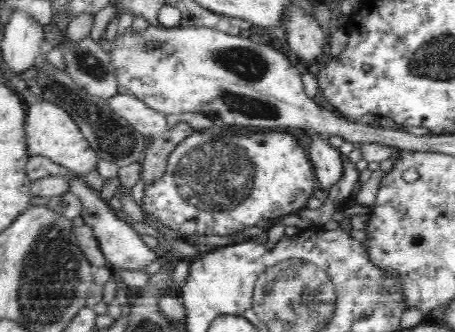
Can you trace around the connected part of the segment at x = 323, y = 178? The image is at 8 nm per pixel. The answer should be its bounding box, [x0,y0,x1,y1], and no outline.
[307,132,343,192]

